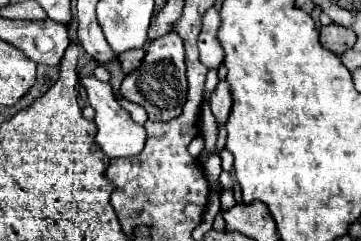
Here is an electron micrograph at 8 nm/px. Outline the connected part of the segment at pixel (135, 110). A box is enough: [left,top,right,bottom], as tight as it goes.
[118,97,148,125]

